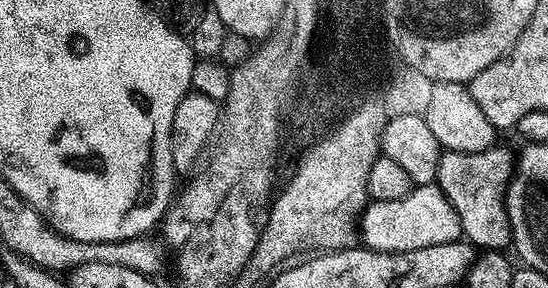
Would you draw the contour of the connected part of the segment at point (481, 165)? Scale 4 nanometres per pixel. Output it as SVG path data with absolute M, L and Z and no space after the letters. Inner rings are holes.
M494 145L479 153L459 153L458 151L445 151L439 157L437 178L435 180L447 201L455 209L461 222L461 234L474 248L481 251L504 252L510 246L513 234L509 228L509 218L505 212L505 190L509 187L509 178L513 175L515 166L514 152L509 152L502 145Z

